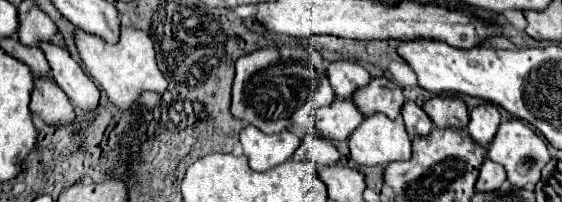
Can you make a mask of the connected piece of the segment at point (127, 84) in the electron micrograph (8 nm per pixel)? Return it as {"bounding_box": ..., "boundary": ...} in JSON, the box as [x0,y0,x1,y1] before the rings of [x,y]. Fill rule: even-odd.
{"bounding_box":[76,24,168,112],"boundary":[[[124,24],[118,44],[108,44],[92,34],[76,30],[76,46],[90,76],[102,86],[110,102],[122,112],[130,110],[142,92],[162,94],[168,88],[168,80],[164,78],[164,74],[156,64],[156,52],[150,36],[144,34],[142,30],[132,28],[130,24]]]}

